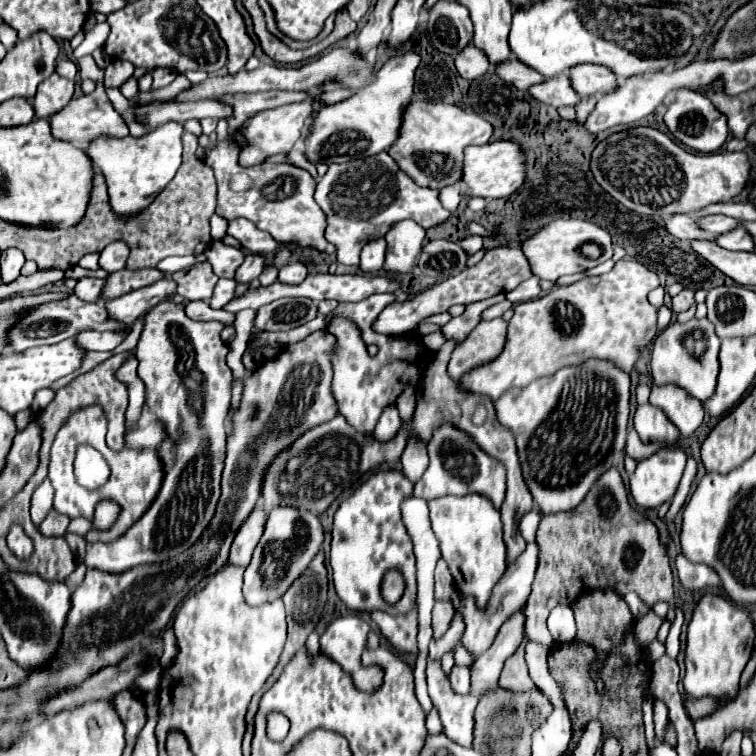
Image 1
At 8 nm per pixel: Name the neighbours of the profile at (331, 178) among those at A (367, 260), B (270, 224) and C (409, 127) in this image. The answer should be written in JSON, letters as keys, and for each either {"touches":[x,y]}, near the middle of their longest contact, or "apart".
{"A":{"touches":[366,243]},"B":{"touches":[326,218]},"C":{"touches":[407,173]}}

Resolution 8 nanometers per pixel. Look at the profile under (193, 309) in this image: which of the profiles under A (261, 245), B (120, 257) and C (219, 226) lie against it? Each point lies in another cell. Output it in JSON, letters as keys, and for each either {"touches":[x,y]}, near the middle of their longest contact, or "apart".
{"A":"apart","B":"apart","C":"apart"}

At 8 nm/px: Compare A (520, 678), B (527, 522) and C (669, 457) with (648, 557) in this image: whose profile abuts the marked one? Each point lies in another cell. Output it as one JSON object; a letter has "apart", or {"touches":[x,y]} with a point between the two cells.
{"A":{"touches":[528,669]},"B":{"touches":[537,527]},"C":{"touches":[635,504]}}

